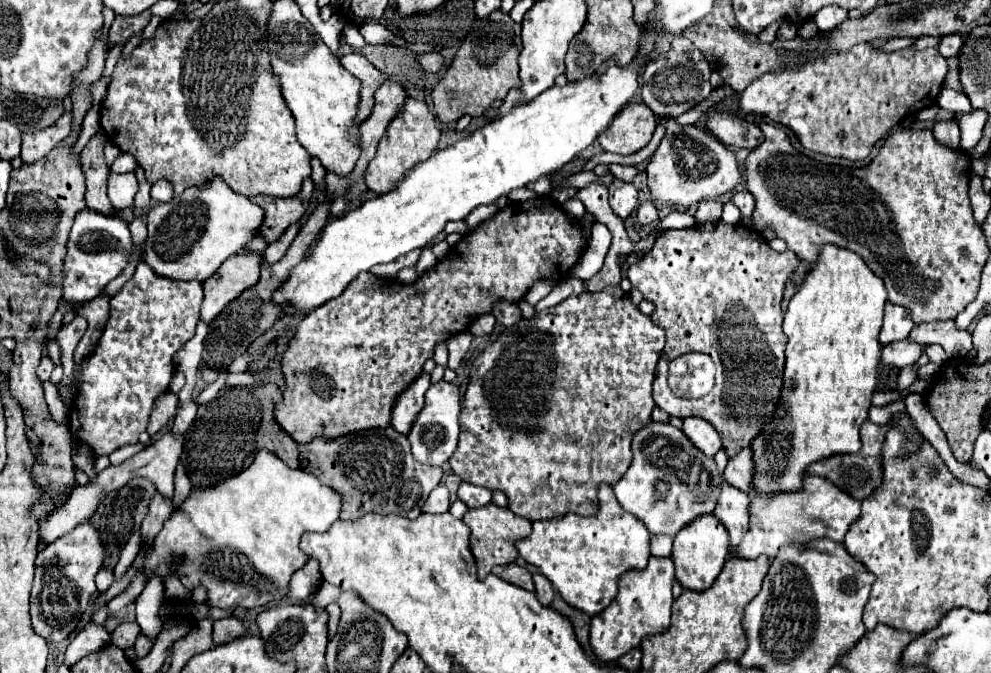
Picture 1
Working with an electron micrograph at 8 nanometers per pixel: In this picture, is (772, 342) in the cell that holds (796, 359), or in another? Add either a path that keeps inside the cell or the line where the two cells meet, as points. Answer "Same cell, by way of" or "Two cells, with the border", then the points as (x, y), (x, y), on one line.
Two cells, with the border (762, 431), (763, 427), (775, 417), (775, 411), (779, 406), (781, 391), (783, 390), (785, 351), (788, 343), (787, 336), (782, 330), (784, 314)

